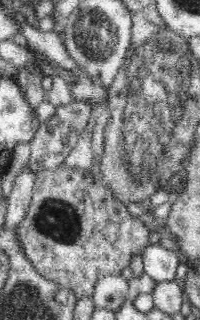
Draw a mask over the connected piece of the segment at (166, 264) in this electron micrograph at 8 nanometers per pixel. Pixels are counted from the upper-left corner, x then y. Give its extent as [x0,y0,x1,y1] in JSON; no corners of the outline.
[142,244,179,282]

